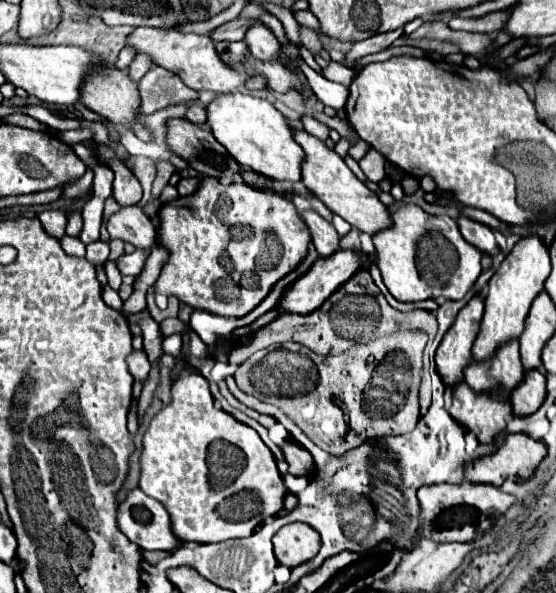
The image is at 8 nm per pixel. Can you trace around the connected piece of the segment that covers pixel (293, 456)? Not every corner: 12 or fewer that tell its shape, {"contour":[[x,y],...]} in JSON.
{"contour":[[292,439],[280,445],[288,473],[308,475],[312,455]]}

